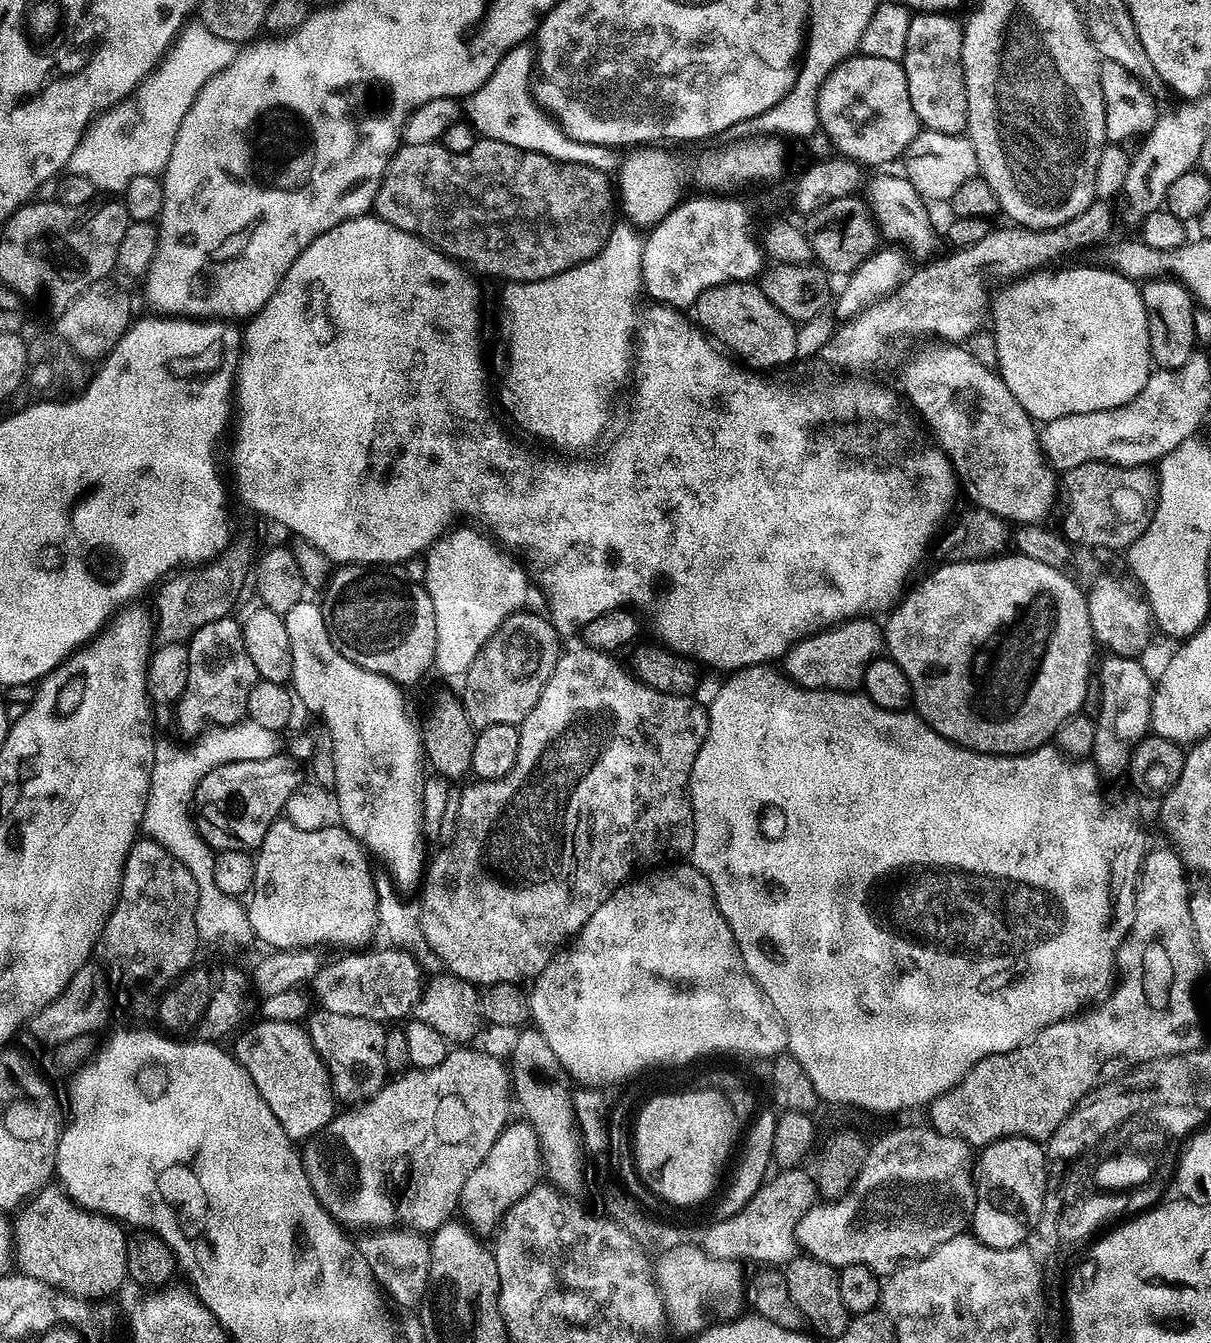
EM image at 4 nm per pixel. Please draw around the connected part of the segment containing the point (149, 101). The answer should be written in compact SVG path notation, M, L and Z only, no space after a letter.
M185 23L163 60L137 86L134 98L113 104L89 124L74 154L70 154L67 171L88 176L96 189L108 192L104 194L123 193L138 175L163 173L186 110L194 106L194 98L198 98L202 86L234 62L237 51L237 45L218 38L218 34L210 34L204 24Z

